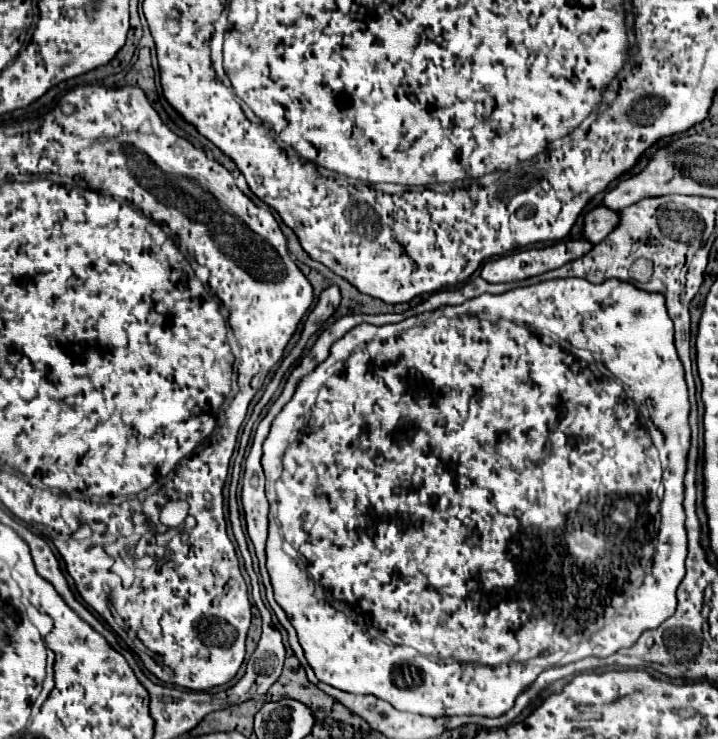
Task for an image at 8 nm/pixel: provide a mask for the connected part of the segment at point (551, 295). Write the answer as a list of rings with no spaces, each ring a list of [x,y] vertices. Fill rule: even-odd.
[[[561,278],[533,286],[521,286],[497,296],[483,294],[459,306],[443,306],[427,314],[405,318],[397,324],[359,324],[355,330],[339,338],[331,346],[327,360],[317,364],[317,368],[297,384],[293,400],[285,404],[277,418],[273,420],[271,432],[263,442],[261,460],[267,478],[265,492],[271,504],[269,536],[265,548],[267,572],[277,604],[285,610],[289,622],[297,630],[305,658],[317,680],[323,684],[351,694],[371,694],[379,700],[387,700],[401,712],[413,712],[431,718],[461,714],[497,718],[511,710],[515,698],[549,666],[577,662],[585,656],[607,658],[619,648],[633,646],[645,630],[657,628],[677,608],[675,592],[685,576],[687,558],[683,476],[687,470],[691,428],[687,428],[689,398],[683,378],[683,364],[673,344],[673,322],[665,310],[665,298],[661,294],[643,292],[623,280],[591,284],[583,278]],[[549,332],[555,332],[557,338],[549,338]],[[567,344],[589,350],[593,354],[593,364],[571,354]],[[631,400],[637,404],[637,408],[631,404]],[[307,417],[309,420],[305,426],[297,430],[297,424]],[[641,418],[651,420],[653,440],[649,430],[641,430]],[[659,482],[663,482],[665,489],[661,504],[657,496]],[[275,494],[279,496],[281,530],[277,524]],[[281,532],[285,540],[297,550],[299,566],[281,550]],[[653,534],[659,534],[657,542],[653,540],[655,550],[647,550],[647,536]],[[311,580],[327,590],[329,596],[325,602],[319,602],[313,596]]]

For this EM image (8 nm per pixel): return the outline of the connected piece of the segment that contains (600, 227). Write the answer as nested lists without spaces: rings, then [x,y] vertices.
[[[603,206],[599,208],[593,208],[591,212],[585,214],[585,220],[583,220],[583,232],[581,236],[591,242],[591,244],[597,244],[601,242],[619,222],[619,216],[617,212],[611,212]]]

